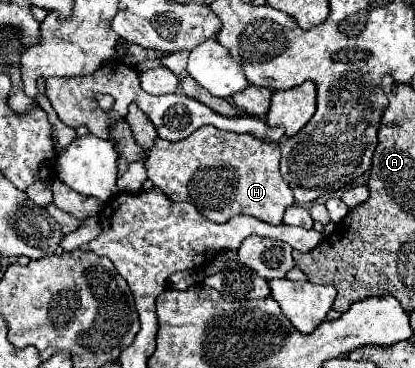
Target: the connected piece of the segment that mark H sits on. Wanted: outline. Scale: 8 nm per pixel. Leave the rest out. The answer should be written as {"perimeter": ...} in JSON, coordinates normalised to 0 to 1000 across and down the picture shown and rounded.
{"perimeter":[[[482,345],[458,372],[439,383],[395,383],[376,378],[371,399],[357,410],[352,465],[357,486],[400,524],[414,546],[453,546],[516,606],[545,606],[564,584],[607,584],[651,611],[675,611],[689,563],[708,552],[699,508],[684,497],[675,476],[675,399],[655,383],[617,378],[607,367],[573,367],[554,356],[530,356],[520,345]]]}

